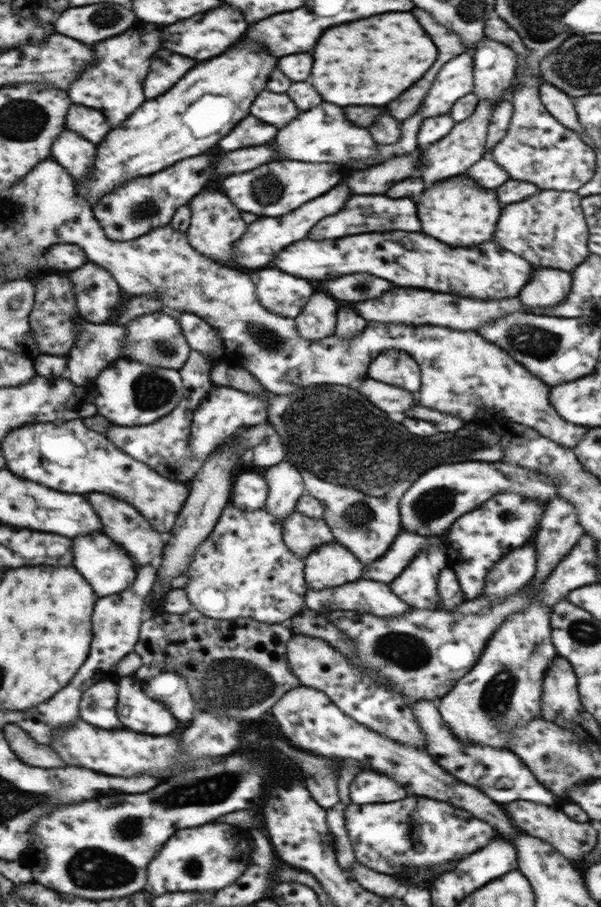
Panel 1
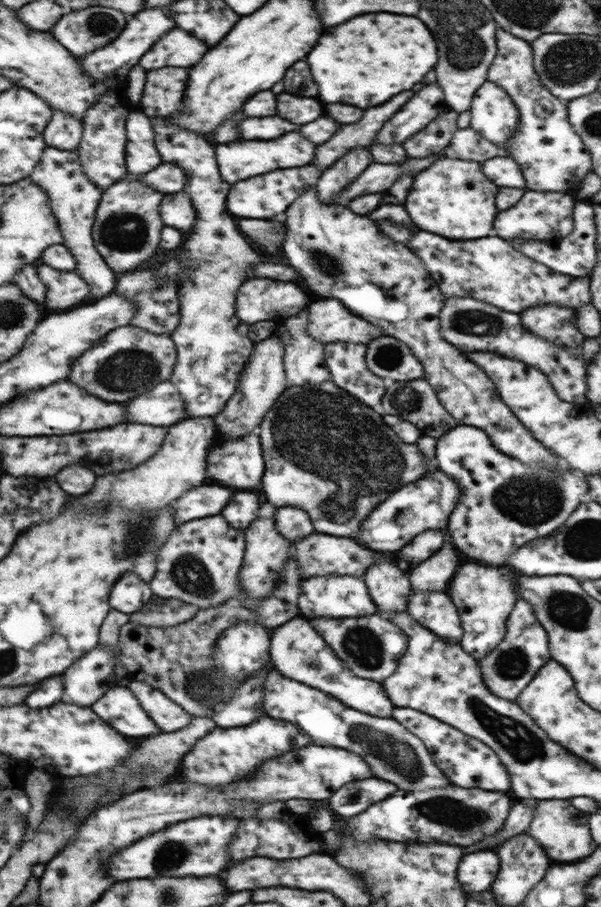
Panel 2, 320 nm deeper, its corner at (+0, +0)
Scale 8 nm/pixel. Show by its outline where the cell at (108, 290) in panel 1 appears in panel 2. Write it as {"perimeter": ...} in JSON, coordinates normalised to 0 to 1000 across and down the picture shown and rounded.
{"perimeter":[[[62,290],[63,304],[75,315],[75,337],[85,341],[126,340],[146,334],[148,311],[126,299],[100,299]]]}

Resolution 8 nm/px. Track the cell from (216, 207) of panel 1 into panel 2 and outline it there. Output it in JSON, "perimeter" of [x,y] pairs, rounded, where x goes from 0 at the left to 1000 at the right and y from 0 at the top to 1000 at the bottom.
{"perimeter":[[[308,212],[276,214],[276,218],[271,218],[266,225],[265,234],[270,234],[268,241],[275,249],[296,251],[306,257],[316,256],[326,243],[326,234],[319,229],[316,216]]]}

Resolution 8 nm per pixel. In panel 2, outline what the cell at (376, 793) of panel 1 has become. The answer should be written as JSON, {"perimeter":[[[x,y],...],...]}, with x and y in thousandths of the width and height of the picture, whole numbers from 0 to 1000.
{"perimeter":[[[629,858],[596,860],[556,873],[556,878],[546,882],[549,884],[546,890],[566,900],[592,900],[606,895],[616,886],[652,878],[659,871],[662,869],[642,860],[629,860]]]}

